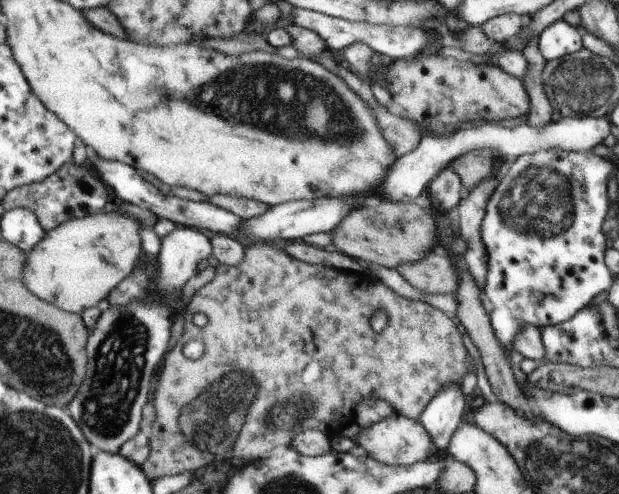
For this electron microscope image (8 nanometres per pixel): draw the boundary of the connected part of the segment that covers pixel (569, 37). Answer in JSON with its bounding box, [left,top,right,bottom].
[536,18,581,62]

